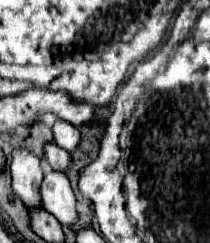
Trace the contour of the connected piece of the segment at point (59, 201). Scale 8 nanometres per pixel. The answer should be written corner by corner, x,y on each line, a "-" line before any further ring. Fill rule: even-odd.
46,168
44,180
40,186
40,198
42,198
42,206
50,214
54,214
62,226
70,226
76,222
78,218
76,198
68,182
68,176
64,172

